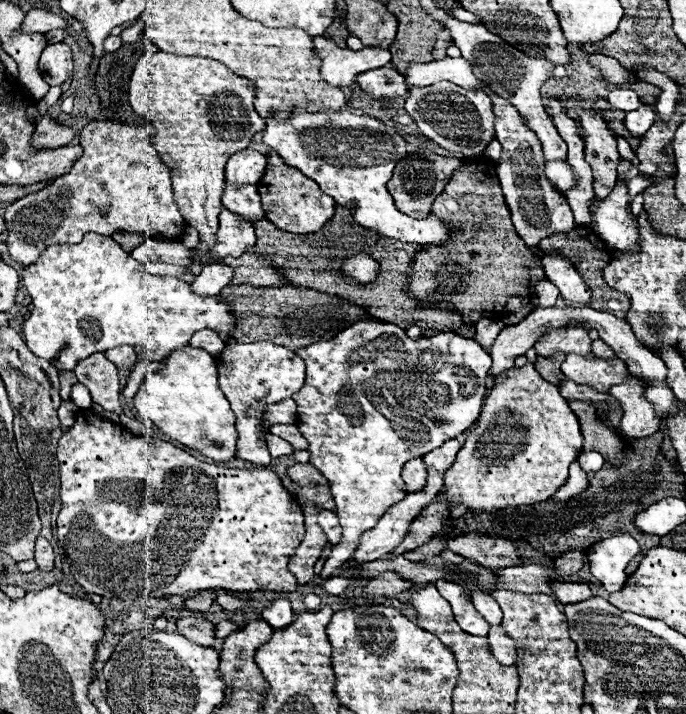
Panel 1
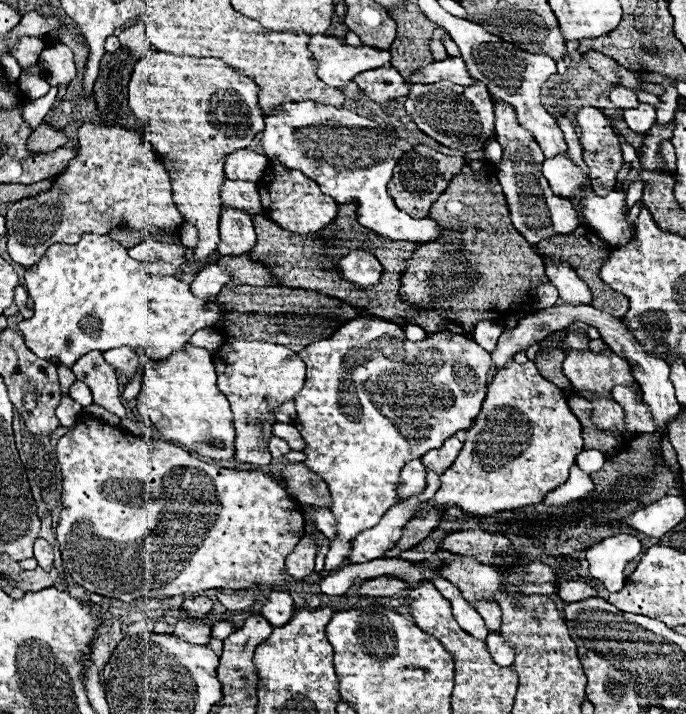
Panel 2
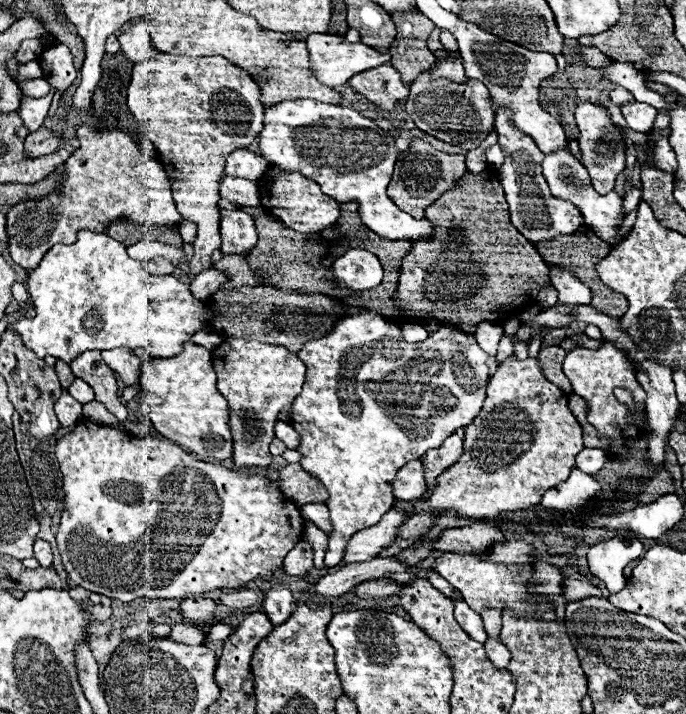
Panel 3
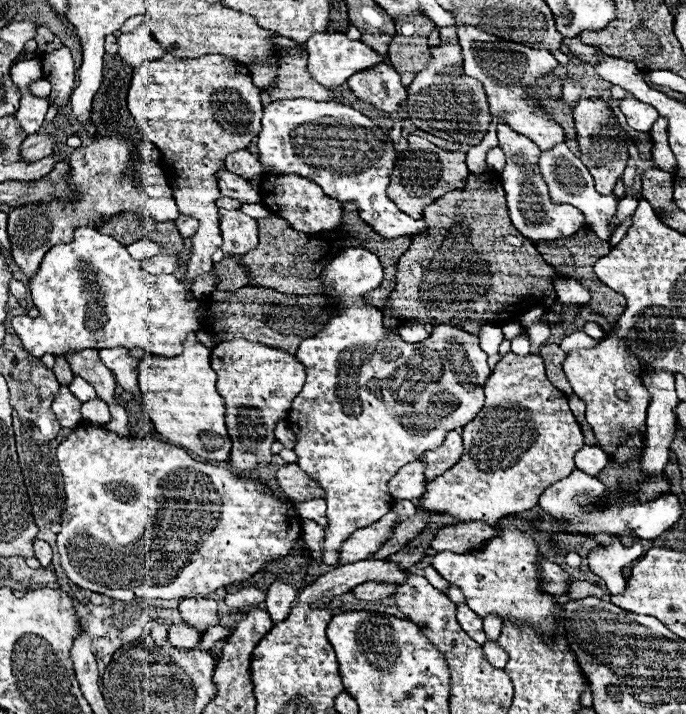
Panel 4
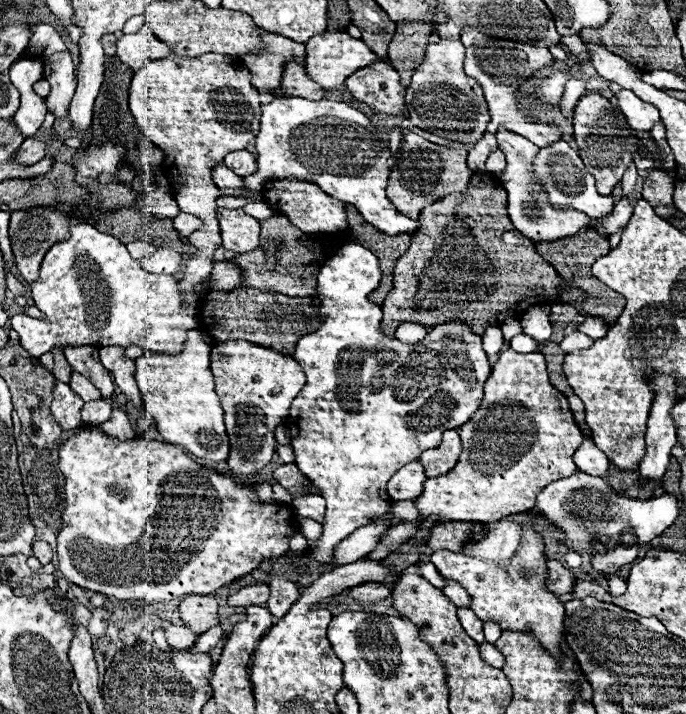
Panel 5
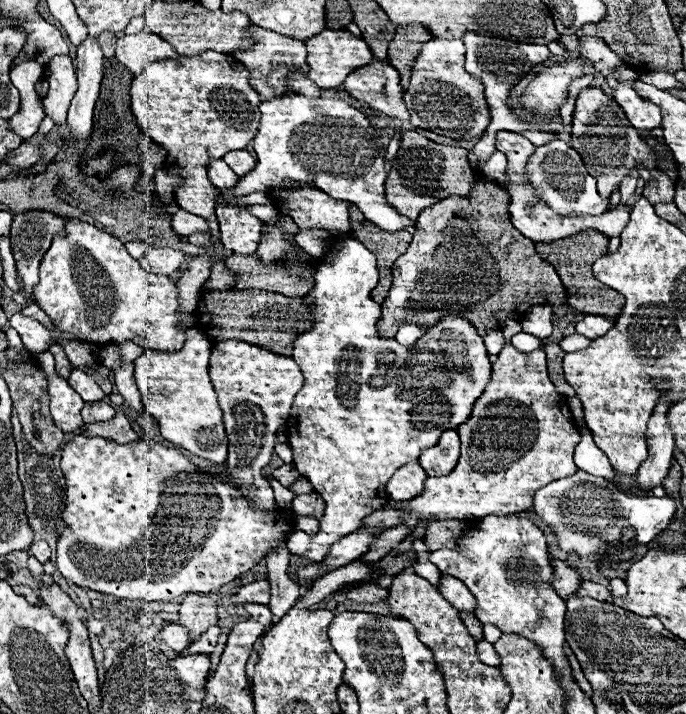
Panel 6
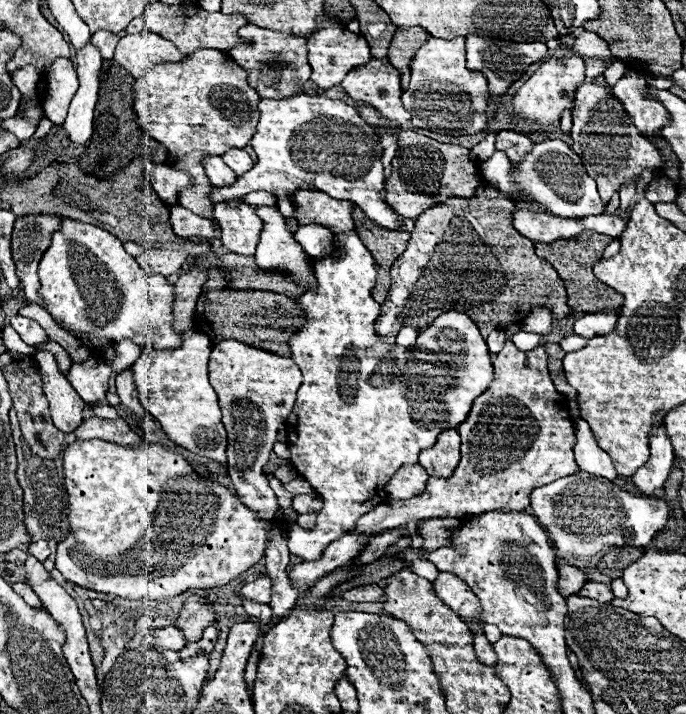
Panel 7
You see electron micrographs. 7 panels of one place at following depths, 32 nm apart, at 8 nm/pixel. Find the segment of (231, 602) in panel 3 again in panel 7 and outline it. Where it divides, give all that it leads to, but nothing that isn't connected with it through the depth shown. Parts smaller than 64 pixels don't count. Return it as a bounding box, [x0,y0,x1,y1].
[238,576,270,604]

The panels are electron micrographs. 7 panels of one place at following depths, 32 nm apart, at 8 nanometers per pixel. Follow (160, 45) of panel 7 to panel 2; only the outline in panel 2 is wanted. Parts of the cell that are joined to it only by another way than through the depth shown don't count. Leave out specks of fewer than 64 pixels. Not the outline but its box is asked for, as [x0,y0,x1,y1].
[118,20,150,60]

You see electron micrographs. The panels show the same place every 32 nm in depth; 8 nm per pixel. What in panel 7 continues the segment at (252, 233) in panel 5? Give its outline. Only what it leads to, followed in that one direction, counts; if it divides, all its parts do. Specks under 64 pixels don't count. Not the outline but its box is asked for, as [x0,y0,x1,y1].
[214,200,262,256]

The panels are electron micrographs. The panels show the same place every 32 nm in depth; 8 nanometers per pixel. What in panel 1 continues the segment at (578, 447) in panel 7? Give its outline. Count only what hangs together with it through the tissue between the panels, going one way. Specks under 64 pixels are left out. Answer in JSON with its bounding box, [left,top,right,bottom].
[578,452,604,472]

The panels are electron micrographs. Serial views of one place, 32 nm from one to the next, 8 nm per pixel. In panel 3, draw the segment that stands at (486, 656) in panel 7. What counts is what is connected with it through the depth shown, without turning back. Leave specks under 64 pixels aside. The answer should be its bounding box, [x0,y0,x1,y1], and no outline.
[484,638,512,668]

